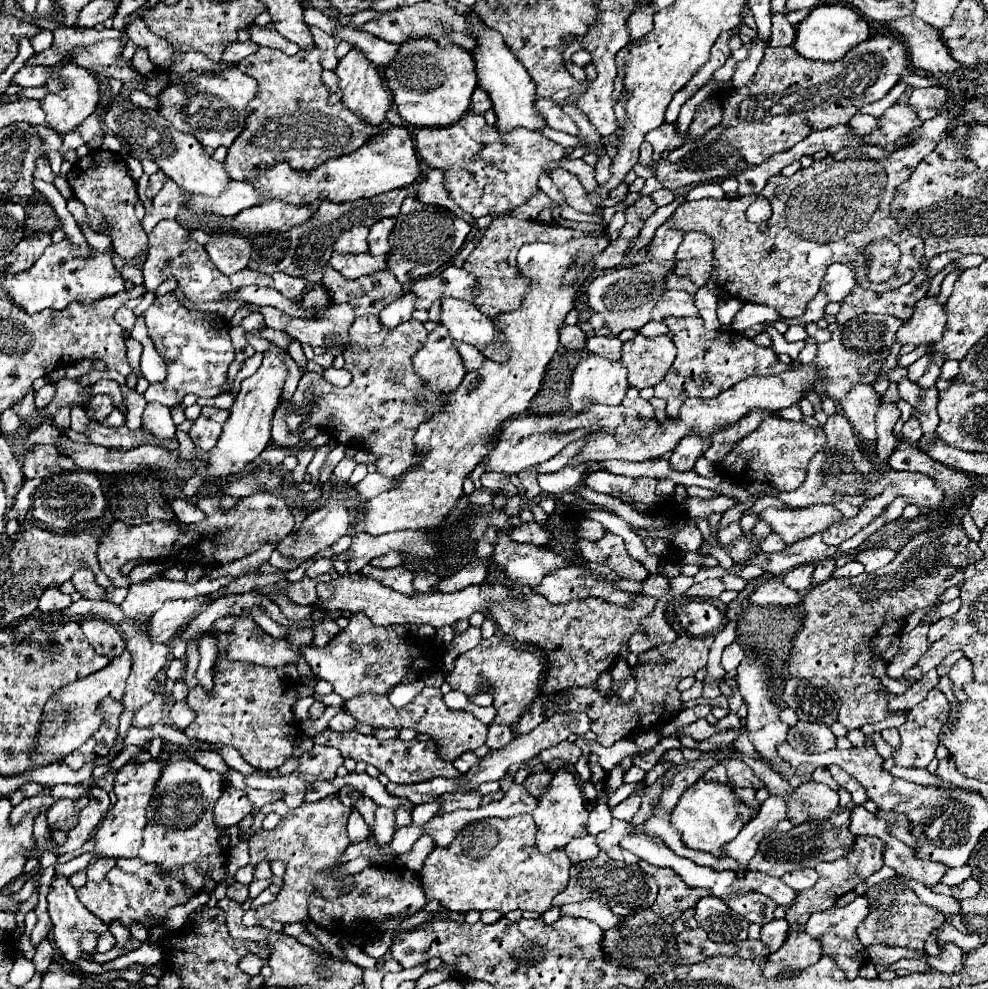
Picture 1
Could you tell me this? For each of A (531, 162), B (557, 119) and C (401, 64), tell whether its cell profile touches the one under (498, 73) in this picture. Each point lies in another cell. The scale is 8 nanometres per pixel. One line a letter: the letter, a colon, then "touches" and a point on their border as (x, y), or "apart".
A: touches (515, 128)
B: touches (539, 111)
C: touches (475, 70)

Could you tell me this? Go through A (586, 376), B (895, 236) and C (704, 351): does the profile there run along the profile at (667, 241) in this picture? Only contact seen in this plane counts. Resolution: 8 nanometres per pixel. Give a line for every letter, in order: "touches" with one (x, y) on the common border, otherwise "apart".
A: apart
B: touches (675, 227)
C: apart

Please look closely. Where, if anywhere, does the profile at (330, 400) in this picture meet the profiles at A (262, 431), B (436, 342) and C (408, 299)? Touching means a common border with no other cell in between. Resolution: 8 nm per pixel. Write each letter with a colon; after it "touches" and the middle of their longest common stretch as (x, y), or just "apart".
A: touches (271, 420)
B: touches (420, 375)
C: touches (390, 327)

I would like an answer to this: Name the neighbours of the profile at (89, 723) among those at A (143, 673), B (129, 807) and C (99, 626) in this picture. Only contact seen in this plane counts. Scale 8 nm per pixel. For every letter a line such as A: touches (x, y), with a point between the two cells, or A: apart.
A: touches (129, 672)
B: apart
C: touches (118, 655)

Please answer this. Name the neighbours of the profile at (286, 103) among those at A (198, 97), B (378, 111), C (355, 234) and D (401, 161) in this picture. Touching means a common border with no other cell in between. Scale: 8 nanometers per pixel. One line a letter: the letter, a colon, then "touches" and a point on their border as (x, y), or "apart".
A: touches (249, 100)
B: touches (360, 115)
C: apart
D: touches (324, 161)

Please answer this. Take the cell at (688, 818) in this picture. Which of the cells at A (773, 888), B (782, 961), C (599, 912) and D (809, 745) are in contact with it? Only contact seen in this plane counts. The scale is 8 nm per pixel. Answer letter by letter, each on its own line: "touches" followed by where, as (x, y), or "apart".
A: apart
B: apart
C: apart
D: apart

